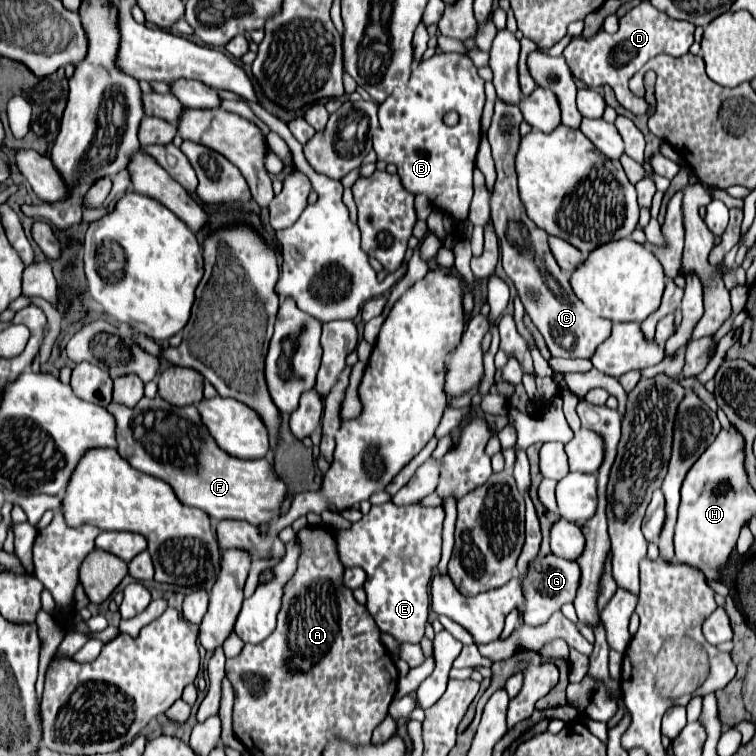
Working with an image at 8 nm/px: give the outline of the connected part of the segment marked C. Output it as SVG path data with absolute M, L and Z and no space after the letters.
M501 101L495 103L493 123L487 131L497 171L497 181L491 195L491 221L501 243L503 269L507 277L515 283L517 293L525 305L525 311L545 337L551 355L565 359L591 359L595 349L611 335L611 323L609 319L593 315L593 311L587 309L585 303L581 303L581 299L573 293L569 275L561 271L549 249L549 235L543 229L539 229L525 211L525 205L519 197L515 171L515 157L521 143L521 123L523 113L517 105L507 105Z

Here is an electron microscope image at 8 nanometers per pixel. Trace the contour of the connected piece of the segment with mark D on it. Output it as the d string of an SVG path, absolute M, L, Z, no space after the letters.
M641 3L619 21L617 33L609 35L601 31L591 39L583 37L571 39L571 43L563 51L563 57L575 79L583 81L587 87L599 87L605 83L611 85L617 101L625 109L629 109L635 115L645 115L649 113L649 103L645 101L645 97L637 97L629 91L627 87L629 77L633 77L645 65L645 61L649 61L659 53L669 53L673 57L687 53L689 47L693 45L693 33L695 33L693 23L671 19L665 11L655 9L651 3Z

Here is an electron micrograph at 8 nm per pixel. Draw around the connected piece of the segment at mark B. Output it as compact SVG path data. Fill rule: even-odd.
M435 53L431 59L421 61L413 69L407 85L395 89L379 105L379 127L373 131L373 149L377 153L377 159L395 163L397 175L401 177L405 189L413 191L415 195L427 195L437 209L453 215L457 223L467 219L467 211L473 199L473 167L481 141L483 103L483 79L479 77L471 57L463 53ZM449 111L459 113L459 123L455 127L447 127L443 123L443 115Z

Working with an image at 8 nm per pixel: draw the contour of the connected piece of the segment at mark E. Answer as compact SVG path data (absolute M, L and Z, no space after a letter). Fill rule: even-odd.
M393 501L383 505L373 505L361 521L353 523L349 529L333 531L337 543L339 561L345 567L361 567L367 573L367 581L363 585L367 593L367 609L375 619L377 627L383 633L393 635L399 643L419 643L425 635L427 615L429 615L429 585L433 579L433 569L441 559L441 531L443 531L445 509L443 507L423 507L419 503L413 505L395 505Z

